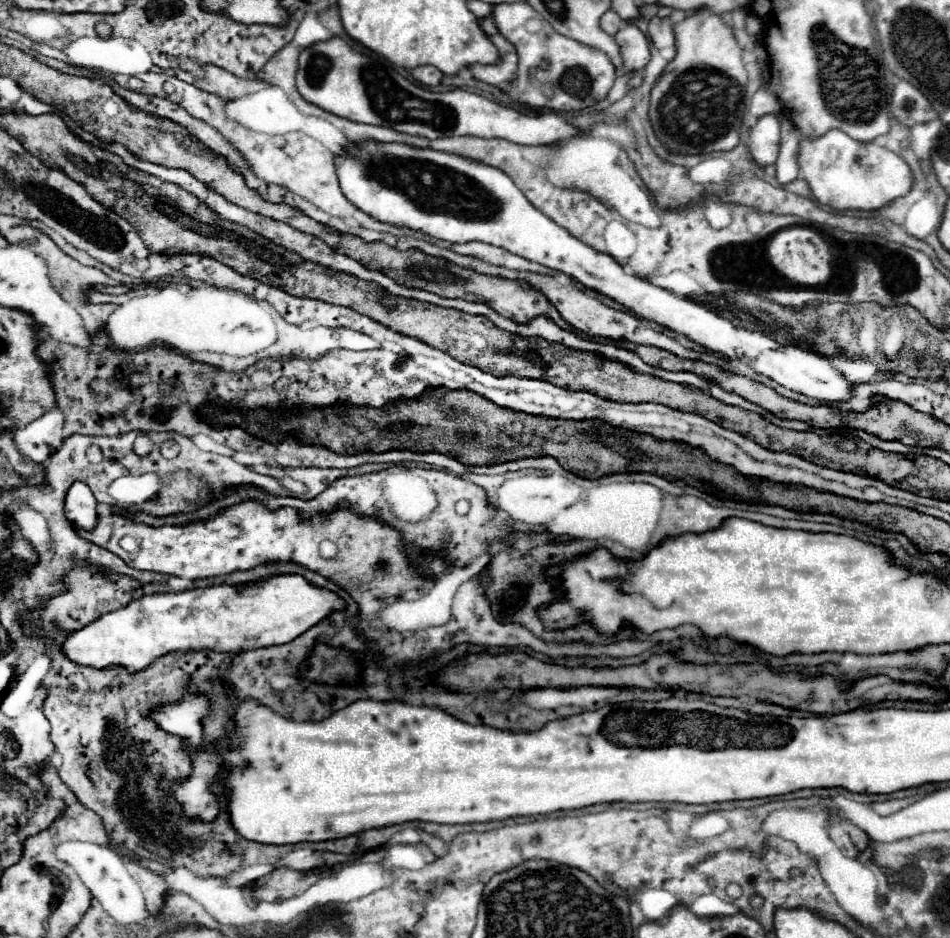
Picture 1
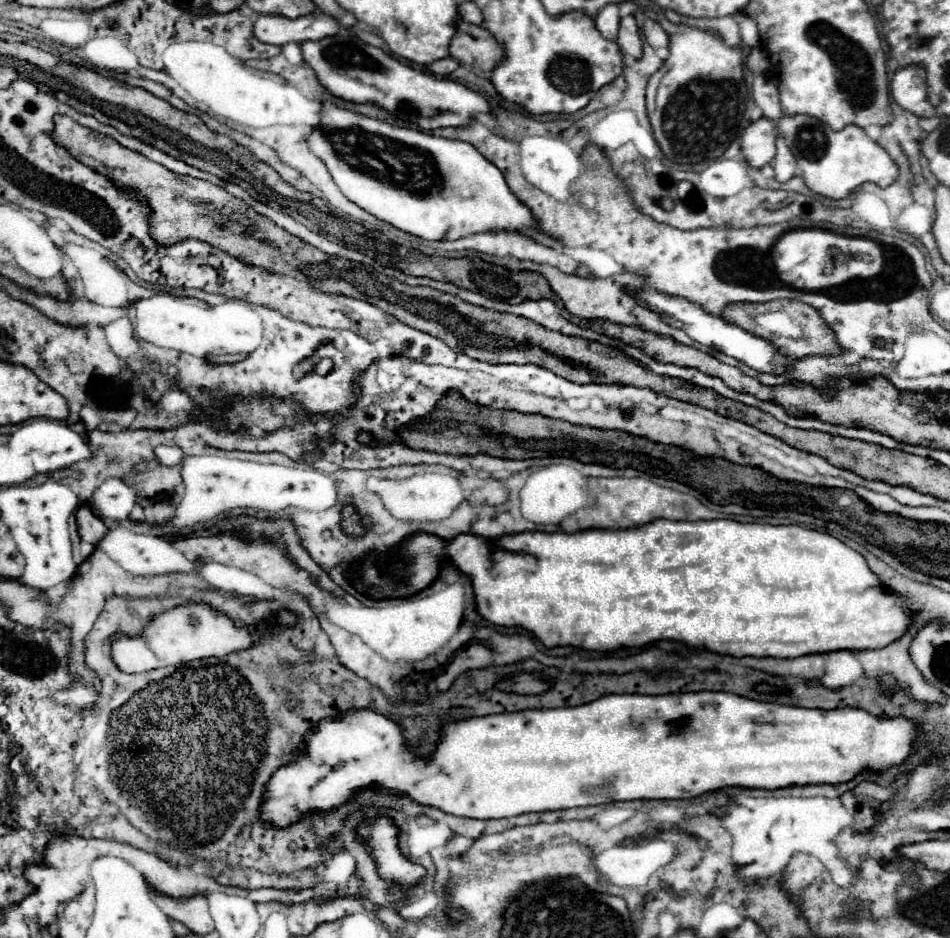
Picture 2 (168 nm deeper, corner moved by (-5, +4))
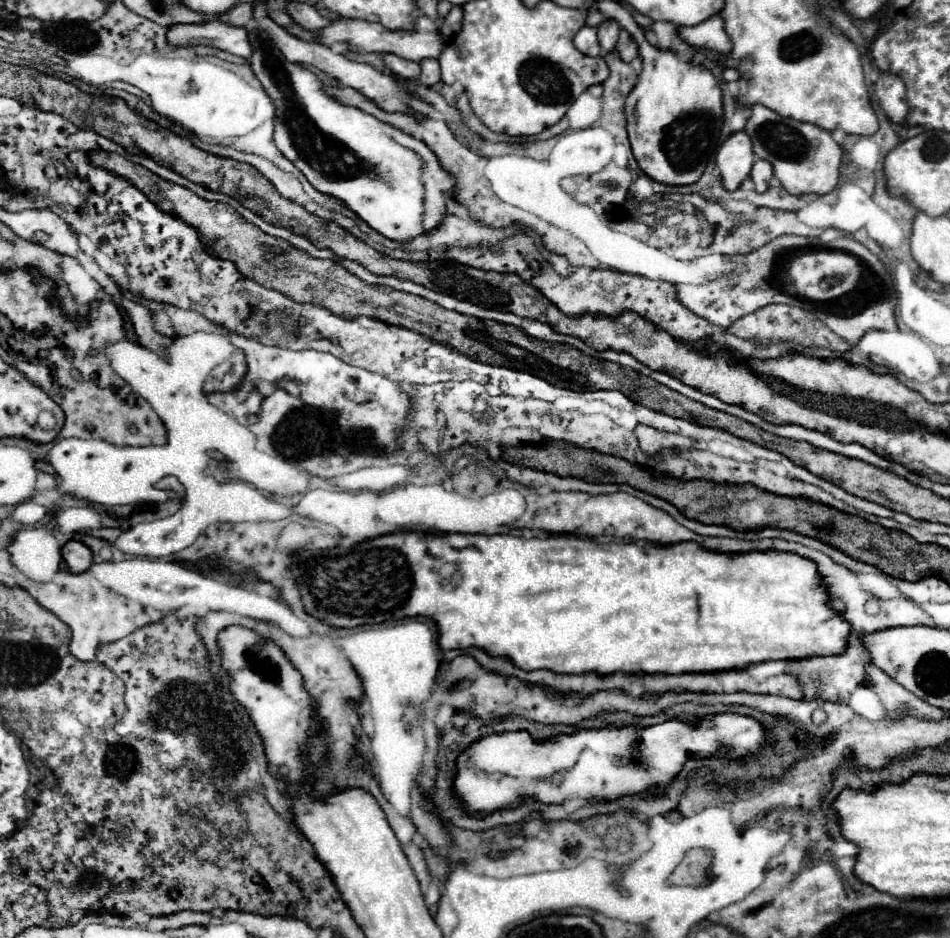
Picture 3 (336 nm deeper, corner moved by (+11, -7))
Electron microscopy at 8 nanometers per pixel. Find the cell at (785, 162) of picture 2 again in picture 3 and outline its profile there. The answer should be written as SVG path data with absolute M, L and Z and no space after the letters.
M758 159L758 161L752 165L750 179L754 181L754 185L756 185L756 191L758 191L758 193L764 193L764 191L768 189L768 183L770 183L770 179L772 179L772 177L774 177L774 173L772 173L772 165L770 165L768 161Z

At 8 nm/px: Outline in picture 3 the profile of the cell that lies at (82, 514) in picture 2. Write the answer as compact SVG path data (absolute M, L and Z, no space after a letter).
M68 541L62 547L62 557L64 557L70 573L84 573L94 563L92 551L86 545L82 545L80 541Z

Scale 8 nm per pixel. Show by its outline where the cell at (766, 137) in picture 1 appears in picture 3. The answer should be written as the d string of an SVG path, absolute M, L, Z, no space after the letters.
M738 131L724 141L724 145L718 149L716 165L728 191L738 189L740 183L750 175L754 159L756 157L752 153L752 141L744 131Z

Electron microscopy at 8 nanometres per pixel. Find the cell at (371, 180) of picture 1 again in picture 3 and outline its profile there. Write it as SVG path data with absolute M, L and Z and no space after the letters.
M246 25L246 29L252 45L248 63L276 107L274 143L280 153L290 159L318 191L340 199L360 219L388 239L408 241L438 227L448 213L446 201L452 199L454 181L448 173L444 173L444 169L440 169L436 155L422 141L406 135L404 131L364 113L362 109L342 105L324 91L324 83L316 73L298 63L290 63L262 29L256 29L254 25Z

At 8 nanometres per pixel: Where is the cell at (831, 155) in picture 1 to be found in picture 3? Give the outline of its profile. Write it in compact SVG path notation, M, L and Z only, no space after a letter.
M754 105L752 115L746 123L746 133L752 139L754 153L766 159L774 167L776 179L788 189L788 193L830 193L840 179L842 147L832 139L832 135L812 123L794 121L790 117L780 117L764 105Z

